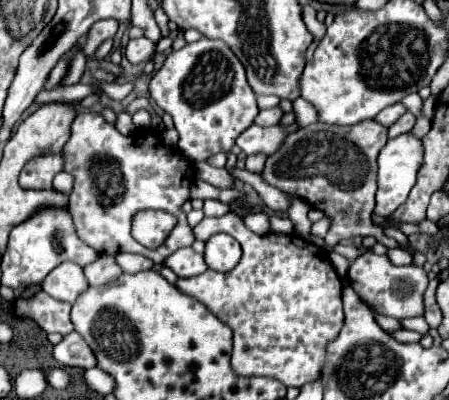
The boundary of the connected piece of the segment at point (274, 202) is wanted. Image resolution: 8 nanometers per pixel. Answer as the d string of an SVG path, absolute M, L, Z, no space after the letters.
M235 169L235 171L233 171L233 177L245 181L245 183L249 183L249 185L259 193L259 197L263 199L263 203L265 203L269 209L279 211L279 213L287 213L287 209L289 209L289 205L291 205L289 195L277 191L275 187L269 187L269 185L261 179L261 175L255 175L255 173L249 173L249 171Z

